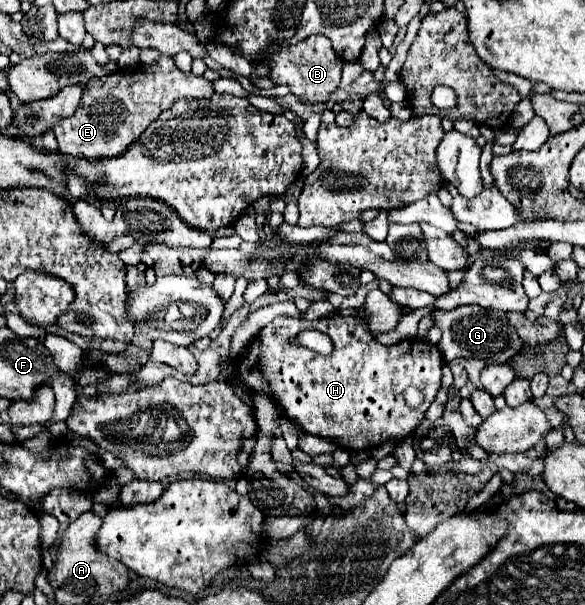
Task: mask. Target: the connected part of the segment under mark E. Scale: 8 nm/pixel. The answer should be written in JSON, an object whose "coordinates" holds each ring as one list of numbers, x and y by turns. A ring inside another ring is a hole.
{"coordinates":[[159,56,153,66,137,68,135,72,115,72,105,80,93,80,89,88,83,90,81,106,69,120,61,120,53,134,59,142,59,152,75,158,85,158,89,162,117,158,127,152,127,148,139,140,147,126,159,118,161,112,169,110,181,98,211,98,215,94,213,84,203,76,193,76,179,72,169,56]]}

